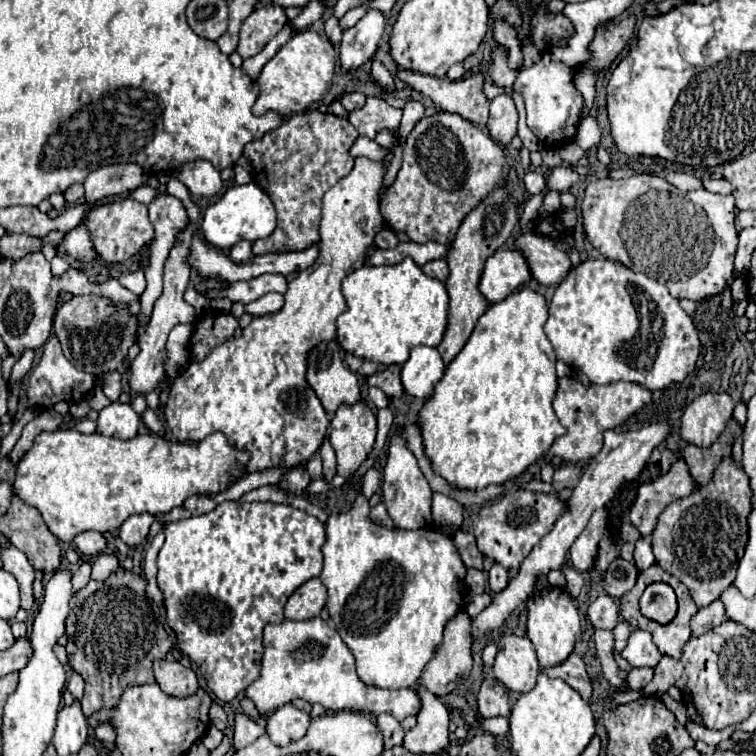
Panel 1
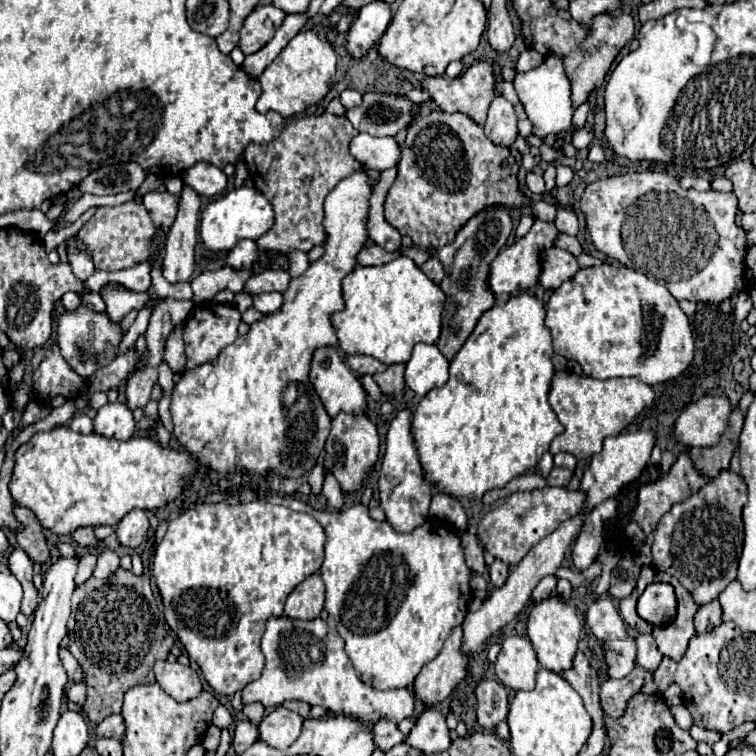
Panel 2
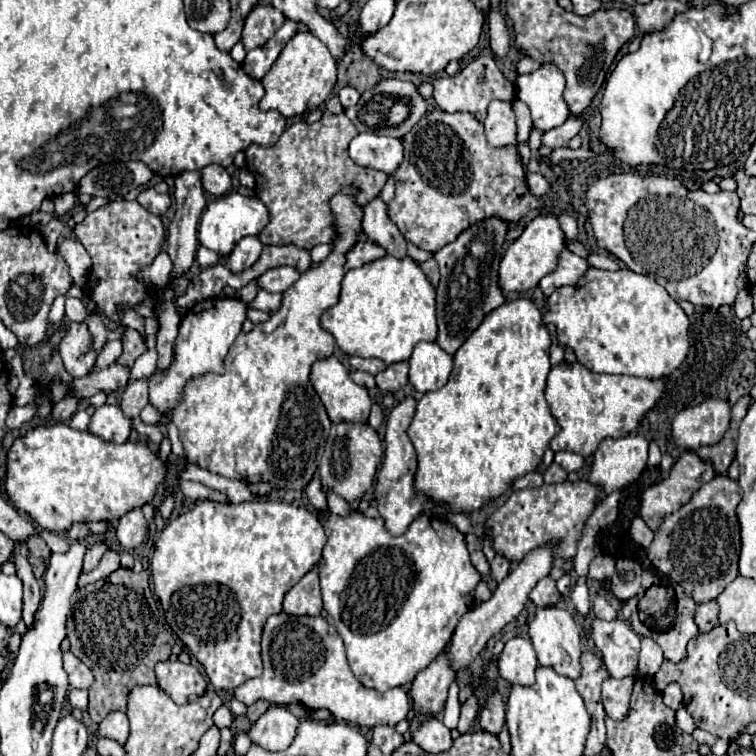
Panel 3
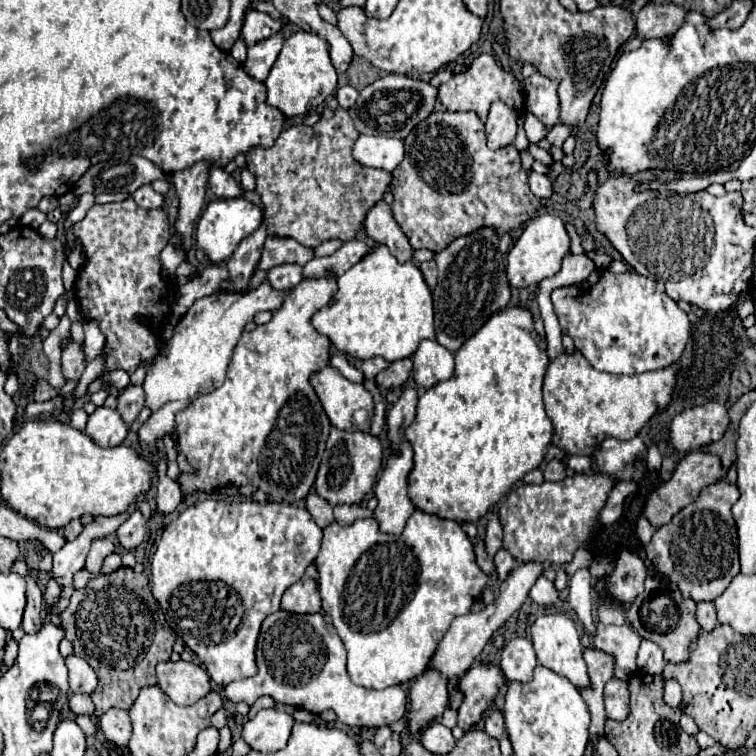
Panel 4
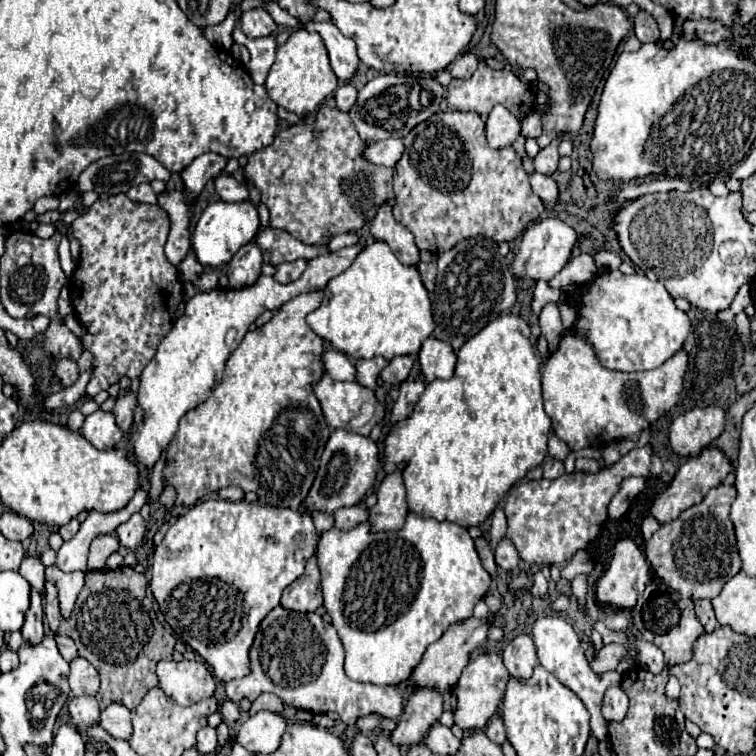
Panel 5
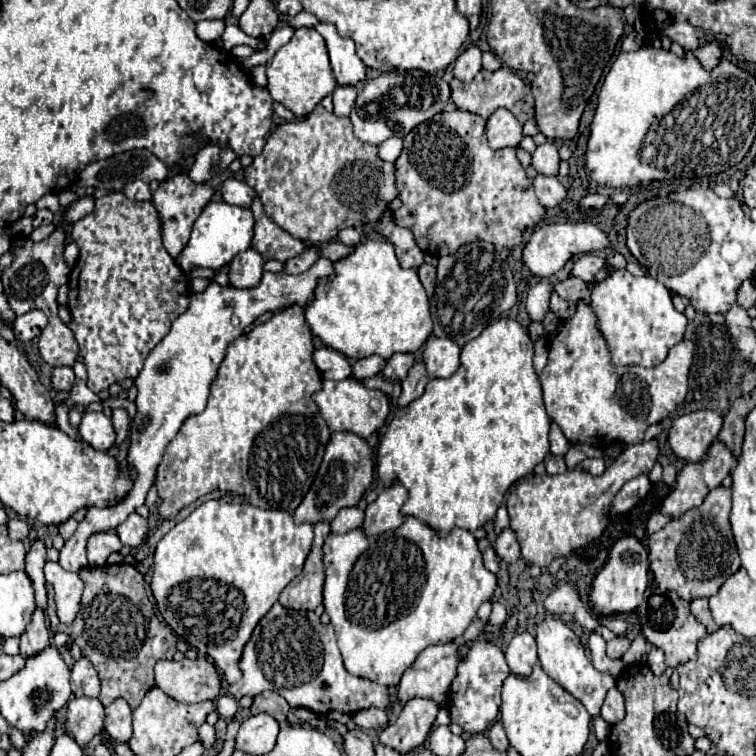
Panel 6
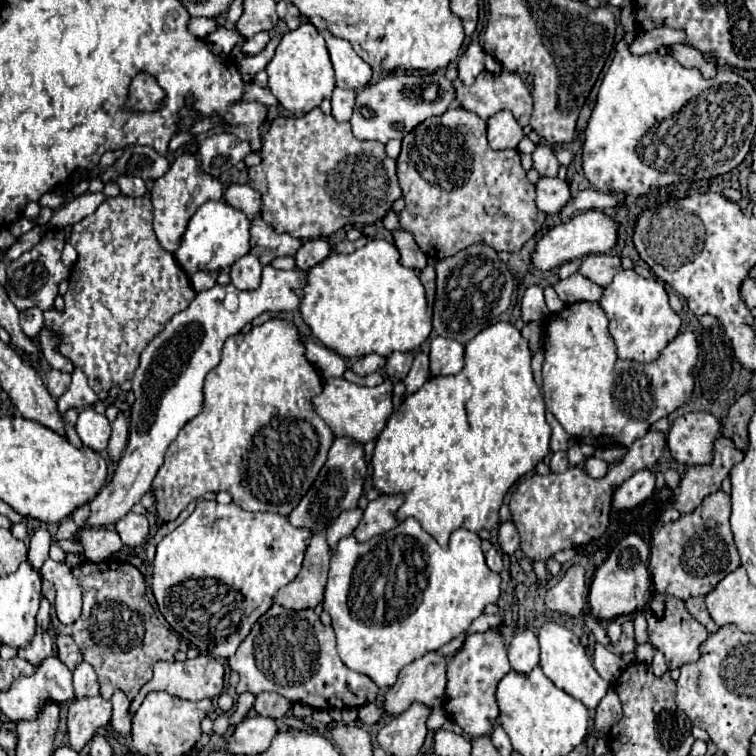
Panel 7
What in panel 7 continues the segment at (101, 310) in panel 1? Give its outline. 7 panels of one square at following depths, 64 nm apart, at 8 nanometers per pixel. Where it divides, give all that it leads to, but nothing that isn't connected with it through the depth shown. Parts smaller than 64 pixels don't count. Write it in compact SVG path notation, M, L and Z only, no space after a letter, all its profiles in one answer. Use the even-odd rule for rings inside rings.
M50 370L48 376L46 376L46 386L48 386L48 392L54 396L54 398L60 398L68 386L70 386L70 374L64 374L64 372L58 372L58 370Z

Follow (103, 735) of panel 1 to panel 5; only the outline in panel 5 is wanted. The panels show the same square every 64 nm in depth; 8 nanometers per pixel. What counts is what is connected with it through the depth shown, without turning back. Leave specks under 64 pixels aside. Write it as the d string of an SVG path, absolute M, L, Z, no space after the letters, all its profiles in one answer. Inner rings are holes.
M110 704L102 710L100 726L113 738L130 740L132 736L132 722L130 722L130 710L124 708L124 704Z

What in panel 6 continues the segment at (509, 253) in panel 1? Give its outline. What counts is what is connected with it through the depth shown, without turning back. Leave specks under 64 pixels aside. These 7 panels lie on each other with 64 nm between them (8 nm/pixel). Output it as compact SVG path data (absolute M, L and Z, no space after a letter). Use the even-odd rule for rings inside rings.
M556 222L556 224L546 224L534 230L530 242L524 246L522 260L536 276L550 278L558 270L562 270L562 266L570 258L578 254L588 254L588 252L600 252L608 248L608 244L610 244L608 234L602 228L598 228L594 222Z

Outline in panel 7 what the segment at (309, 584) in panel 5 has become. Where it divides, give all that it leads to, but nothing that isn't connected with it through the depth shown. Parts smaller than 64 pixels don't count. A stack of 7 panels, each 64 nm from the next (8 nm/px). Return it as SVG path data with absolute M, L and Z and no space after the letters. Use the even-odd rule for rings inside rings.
M316 532L306 548L300 574L276 594L276 602L290 610L316 608L324 598L324 586L330 564L330 548L326 544L326 532Z

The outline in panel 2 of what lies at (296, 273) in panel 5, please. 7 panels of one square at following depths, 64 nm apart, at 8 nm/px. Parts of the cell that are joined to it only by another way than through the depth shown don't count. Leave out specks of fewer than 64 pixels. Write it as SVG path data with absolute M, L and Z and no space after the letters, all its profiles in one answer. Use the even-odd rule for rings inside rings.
M268 268L268 270L252 276L252 278L246 282L244 292L252 294L252 296L256 296L256 294L260 294L260 292L284 292L284 290L288 288L290 280L292 280L292 278L290 278L288 270L282 270L282 268L280 268L280 272L272 272L272 268Z

